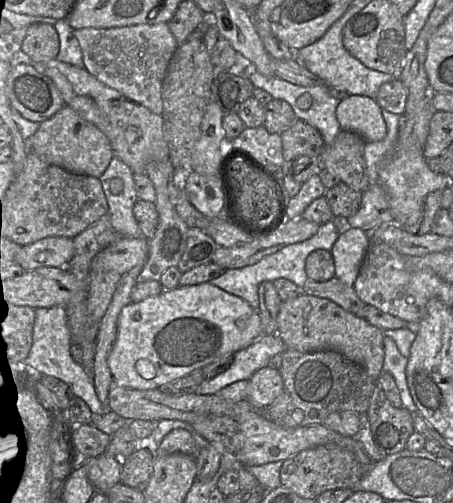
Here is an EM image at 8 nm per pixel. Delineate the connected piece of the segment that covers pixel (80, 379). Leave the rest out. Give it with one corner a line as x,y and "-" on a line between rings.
65,307
34,308
33,344
25,360
25,367
30,367
40,374
52,376
66,383
75,397
82,399
94,415
106,412
101,404
93,384
93,376
86,373
83,366
75,362
71,356
71,334
67,324

